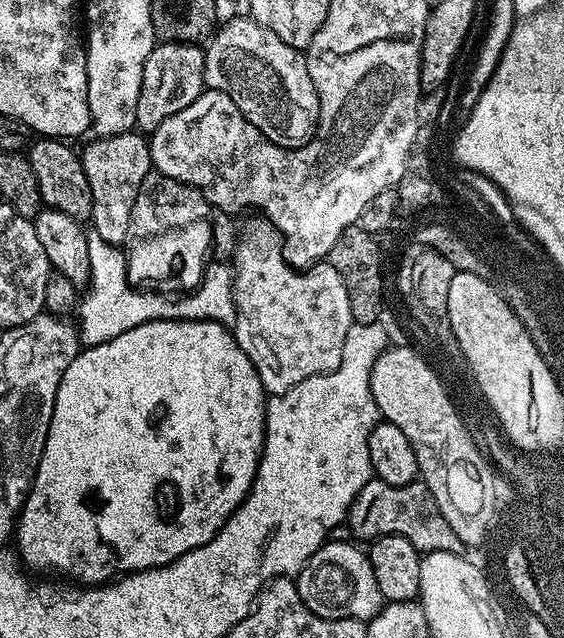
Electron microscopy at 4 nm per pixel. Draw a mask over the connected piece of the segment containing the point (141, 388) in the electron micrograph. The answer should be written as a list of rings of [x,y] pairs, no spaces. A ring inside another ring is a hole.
[[[149,321],[140,323],[140,327],[132,327],[132,331],[124,331],[124,335],[116,335],[116,339],[83,348],[76,359],[72,359],[68,371],[64,371],[64,379],[60,379],[48,439],[34,481],[30,484],[30,494],[16,518],[16,553],[21,564],[27,570],[70,572],[79,586],[93,587],[140,569],[159,569],[208,543],[238,510],[258,477],[262,444],[266,438],[267,400],[268,394],[260,383],[260,375],[256,375],[256,367],[252,367],[252,361],[236,343],[233,332],[219,321]]]

